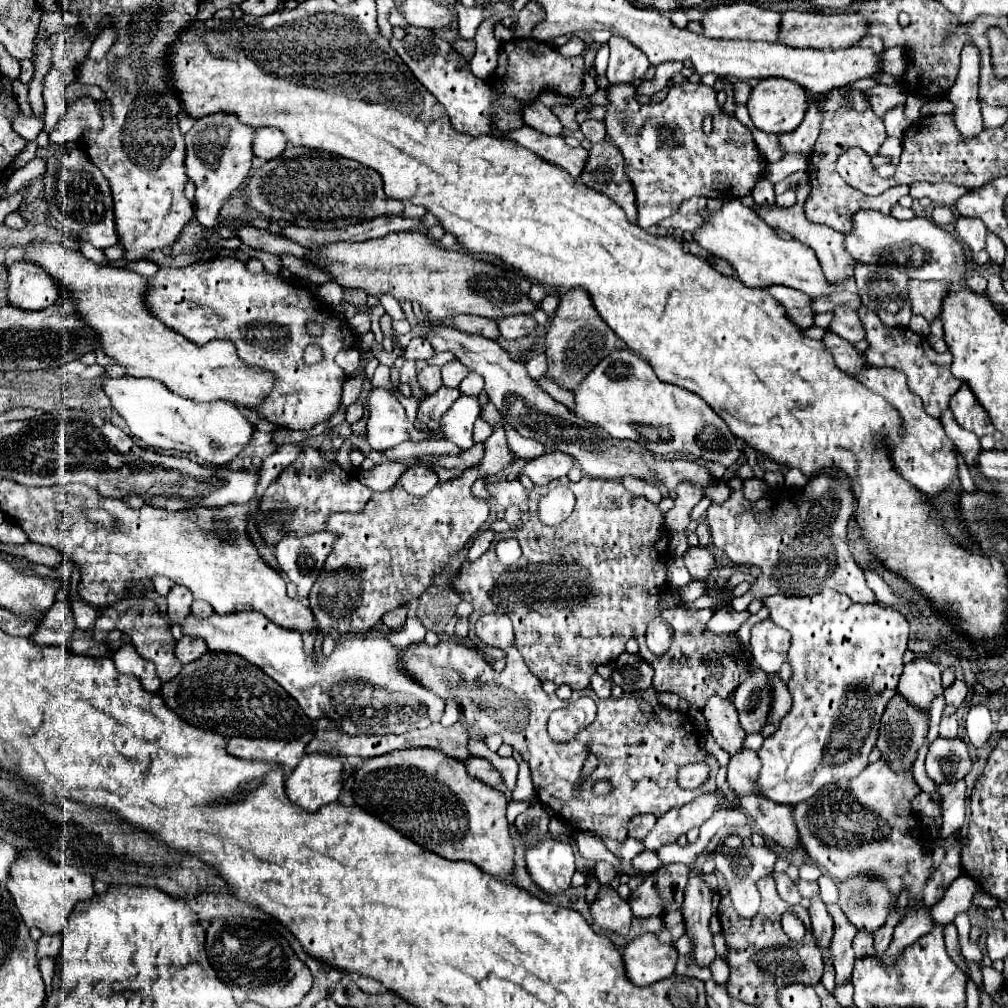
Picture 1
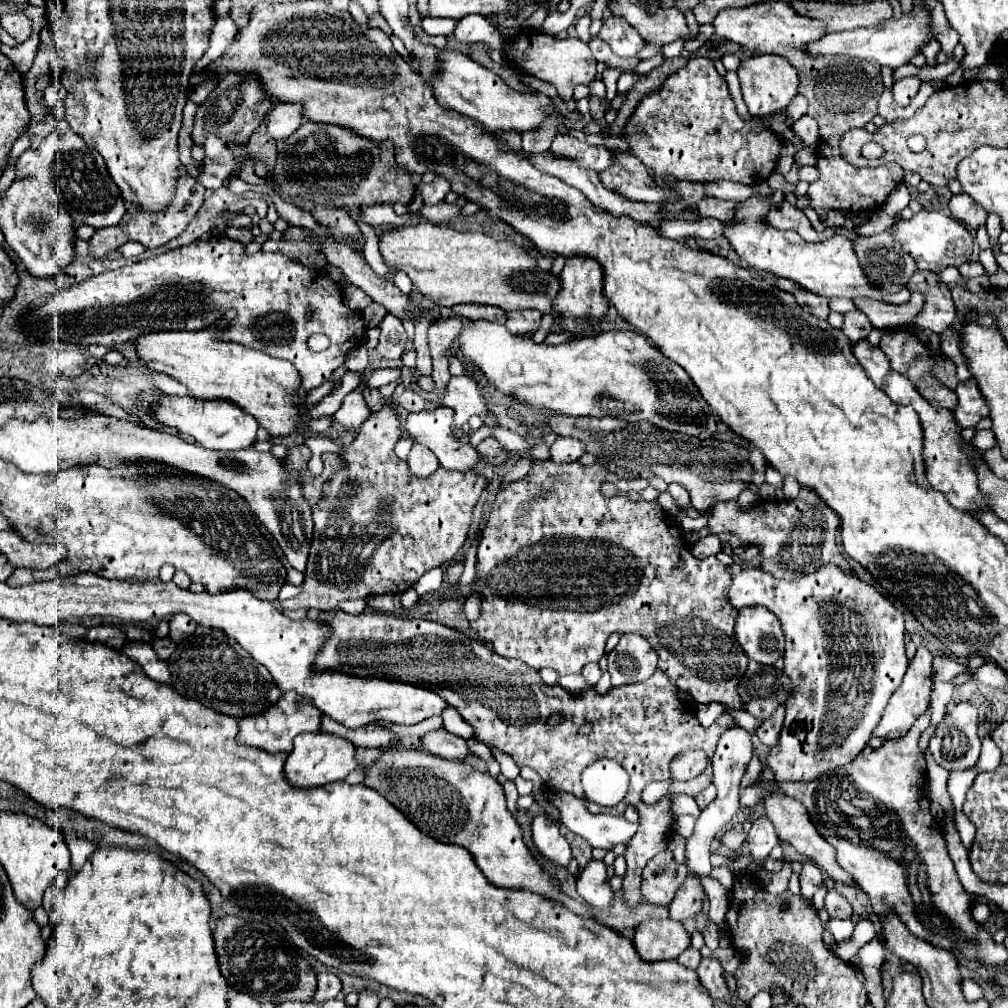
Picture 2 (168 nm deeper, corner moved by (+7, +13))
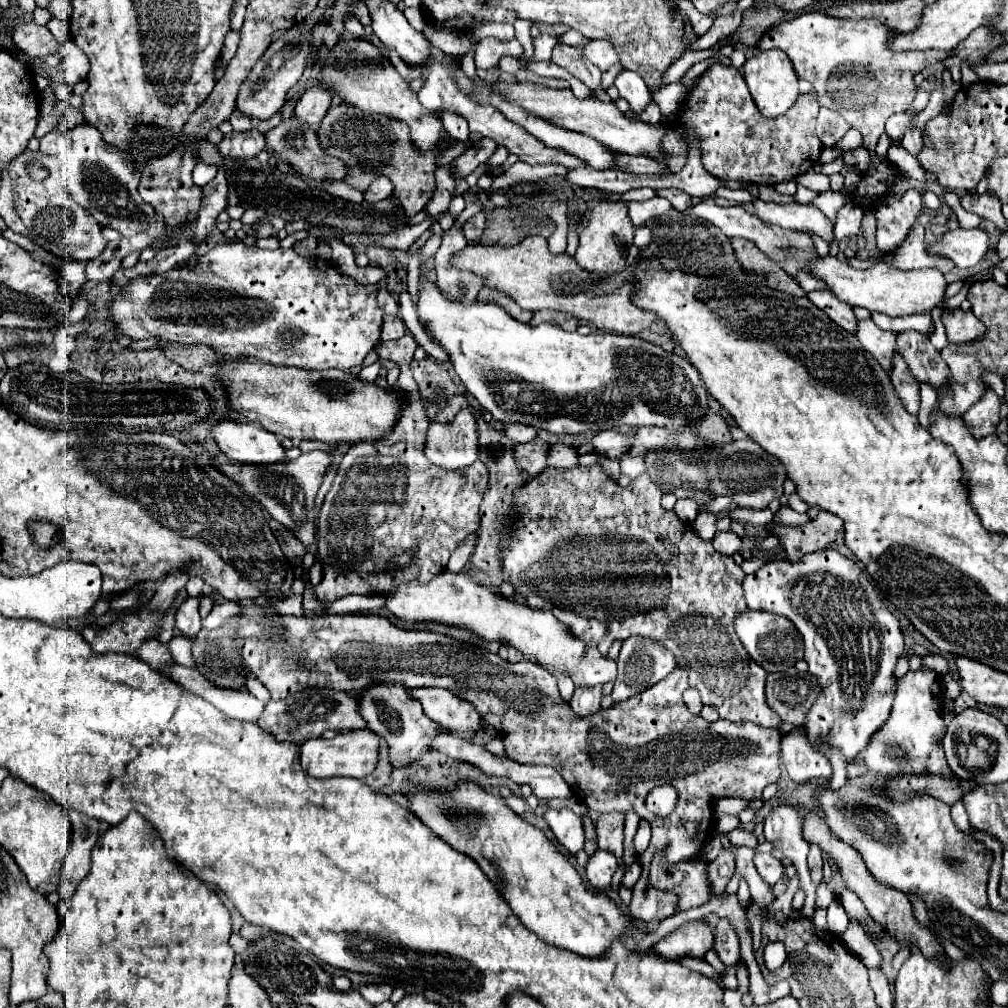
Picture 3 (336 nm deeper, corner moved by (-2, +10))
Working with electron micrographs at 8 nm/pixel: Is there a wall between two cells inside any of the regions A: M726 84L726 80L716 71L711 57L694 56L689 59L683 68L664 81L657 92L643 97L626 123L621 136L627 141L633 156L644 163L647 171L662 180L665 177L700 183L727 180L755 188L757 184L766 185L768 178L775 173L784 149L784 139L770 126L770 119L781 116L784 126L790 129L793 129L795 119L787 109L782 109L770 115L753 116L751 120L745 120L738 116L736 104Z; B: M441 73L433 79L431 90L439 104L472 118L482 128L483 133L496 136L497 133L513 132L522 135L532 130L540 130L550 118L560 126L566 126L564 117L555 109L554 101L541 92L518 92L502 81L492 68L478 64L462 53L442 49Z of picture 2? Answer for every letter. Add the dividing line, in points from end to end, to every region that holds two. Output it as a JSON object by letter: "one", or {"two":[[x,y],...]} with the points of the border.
{"A":"one","B":"one"}

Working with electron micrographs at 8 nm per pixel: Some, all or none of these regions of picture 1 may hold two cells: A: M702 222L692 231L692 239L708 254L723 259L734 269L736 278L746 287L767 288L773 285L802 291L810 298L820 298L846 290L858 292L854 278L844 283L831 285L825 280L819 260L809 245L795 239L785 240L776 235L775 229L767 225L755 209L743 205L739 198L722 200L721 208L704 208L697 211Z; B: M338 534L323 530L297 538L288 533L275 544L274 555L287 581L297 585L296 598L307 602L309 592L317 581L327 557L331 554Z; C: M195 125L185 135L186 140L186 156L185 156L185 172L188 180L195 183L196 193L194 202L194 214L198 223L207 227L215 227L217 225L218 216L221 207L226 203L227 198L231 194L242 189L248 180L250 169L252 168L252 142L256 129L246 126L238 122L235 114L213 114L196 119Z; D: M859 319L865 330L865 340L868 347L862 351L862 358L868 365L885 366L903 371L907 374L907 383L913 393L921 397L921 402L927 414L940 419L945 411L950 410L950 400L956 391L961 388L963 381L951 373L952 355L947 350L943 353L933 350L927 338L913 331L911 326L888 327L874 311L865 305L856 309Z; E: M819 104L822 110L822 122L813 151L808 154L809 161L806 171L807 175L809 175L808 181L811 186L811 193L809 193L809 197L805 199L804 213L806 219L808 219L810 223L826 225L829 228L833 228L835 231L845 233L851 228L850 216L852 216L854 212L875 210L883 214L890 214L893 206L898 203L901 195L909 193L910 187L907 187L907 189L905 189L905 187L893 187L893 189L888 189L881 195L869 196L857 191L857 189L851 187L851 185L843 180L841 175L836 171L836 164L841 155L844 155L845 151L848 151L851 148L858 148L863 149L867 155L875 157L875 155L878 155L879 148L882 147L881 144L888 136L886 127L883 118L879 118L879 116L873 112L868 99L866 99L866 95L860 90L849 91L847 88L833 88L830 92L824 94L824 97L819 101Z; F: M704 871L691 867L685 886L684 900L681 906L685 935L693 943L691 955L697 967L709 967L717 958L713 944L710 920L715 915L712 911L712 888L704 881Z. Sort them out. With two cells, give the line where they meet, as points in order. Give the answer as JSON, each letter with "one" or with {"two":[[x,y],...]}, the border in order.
{"A":"one","B":"one","C":"one","D":"one","E":"one","F":"one"}

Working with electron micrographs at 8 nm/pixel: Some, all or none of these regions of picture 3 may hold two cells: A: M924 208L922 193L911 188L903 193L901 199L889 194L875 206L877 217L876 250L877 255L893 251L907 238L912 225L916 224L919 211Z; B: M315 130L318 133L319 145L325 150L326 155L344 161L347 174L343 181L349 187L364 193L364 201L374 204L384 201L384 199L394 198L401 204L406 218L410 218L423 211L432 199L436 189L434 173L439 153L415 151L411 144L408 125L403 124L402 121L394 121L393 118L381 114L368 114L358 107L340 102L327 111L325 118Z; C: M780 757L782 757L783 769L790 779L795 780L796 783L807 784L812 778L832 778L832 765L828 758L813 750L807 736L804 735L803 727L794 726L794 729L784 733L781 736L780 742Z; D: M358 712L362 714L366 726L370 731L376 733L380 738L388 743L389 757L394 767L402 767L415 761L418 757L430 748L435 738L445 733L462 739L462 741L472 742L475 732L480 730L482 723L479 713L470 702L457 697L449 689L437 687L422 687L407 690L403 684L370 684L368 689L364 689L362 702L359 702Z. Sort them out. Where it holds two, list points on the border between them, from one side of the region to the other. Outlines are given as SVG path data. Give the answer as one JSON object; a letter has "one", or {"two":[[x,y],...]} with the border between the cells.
{"A":"one","B":{"two":[[364,194],[368,185],[377,176],[385,176],[392,184],[392,197]]},"C":"one","D":{"two":[[407,690],[406,692],[420,704],[421,710],[445,732]]}}

